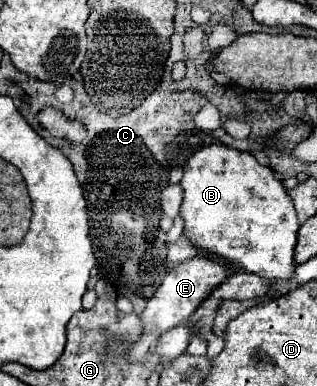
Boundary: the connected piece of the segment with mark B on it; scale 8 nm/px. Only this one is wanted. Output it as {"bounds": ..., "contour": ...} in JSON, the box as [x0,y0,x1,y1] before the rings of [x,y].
{"bounds":[181,143,301,281],"contour":[[[211,143],[195,151],[183,169],[185,175],[181,187],[185,199],[181,205],[181,217],[185,221],[185,237],[189,237],[201,251],[213,253],[249,273],[291,281],[295,277],[295,243],[301,223],[283,181],[275,177],[273,169],[261,165],[253,153],[237,151],[223,143]]]}

